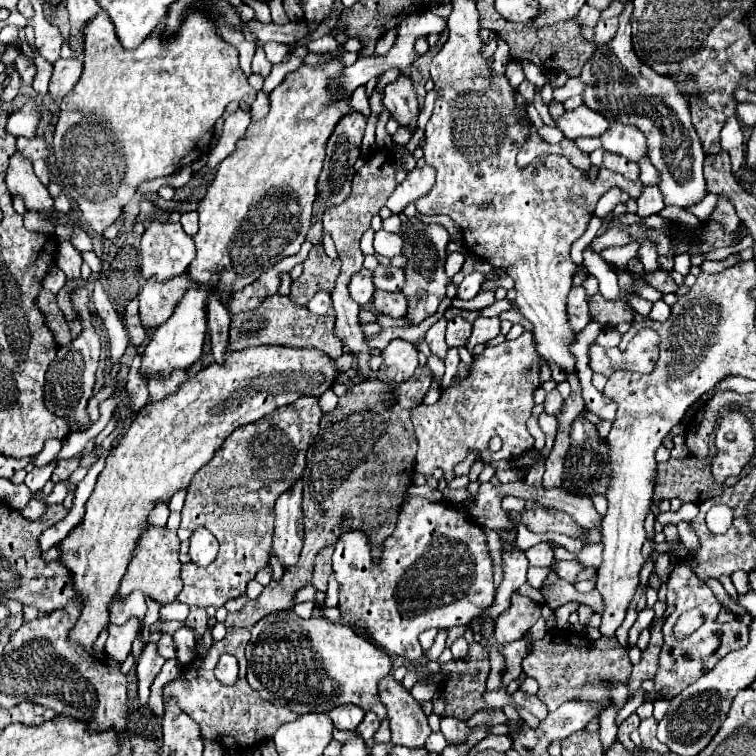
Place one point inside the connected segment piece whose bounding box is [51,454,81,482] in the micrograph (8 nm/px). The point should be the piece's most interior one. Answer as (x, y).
(64, 467)

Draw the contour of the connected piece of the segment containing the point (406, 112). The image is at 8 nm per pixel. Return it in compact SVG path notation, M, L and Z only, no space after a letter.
M399 74L393 82L385 86L383 104L395 116L401 126L417 126L419 104L413 90L413 82L407 74Z

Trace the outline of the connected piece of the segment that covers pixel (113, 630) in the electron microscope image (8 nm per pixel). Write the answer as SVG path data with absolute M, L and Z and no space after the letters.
M129 620L123 626L109 626L109 638L105 642L105 652L109 658L113 658L115 662L123 662L129 656L131 650L131 642L135 640L135 634L139 630L139 622Z

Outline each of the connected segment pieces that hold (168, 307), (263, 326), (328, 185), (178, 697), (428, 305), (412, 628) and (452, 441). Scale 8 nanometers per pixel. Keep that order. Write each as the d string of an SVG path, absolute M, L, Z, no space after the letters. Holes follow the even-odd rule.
M187 274L173 276L165 282L149 278L139 294L139 316L145 330L155 330L161 326L181 302L189 288L199 288Z
M279 294L265 300L265 304L259 308L239 312L231 318L227 350L243 350L243 348L261 346L261 344L313 348L313 350L325 352L331 360L337 360L343 354L343 346L341 346L341 342L337 342L337 338L333 334L333 314L329 314L329 316L309 314L307 308L293 306L293 302L287 296L279 296Z
M351 110L347 112L339 124L335 126L333 134L329 136L327 140L327 156L325 156L325 162L323 162L323 170L321 170L321 176L319 176L319 194L323 198L321 206L333 206L337 202L343 202L345 196L349 194L351 190L351 180L353 180L353 164L355 160L359 158L359 152L361 152L361 140L363 140L363 134L365 134L365 116Z
M235 628L227 632L227 636L219 642L213 642L209 650L203 654L197 654L189 666L185 666L179 676L163 686L163 702L175 700L177 706L189 714L199 726L201 726L201 736L209 742L221 744L225 750L235 750L235 752L251 752L259 748L261 742L271 740L273 734L281 724L293 722L299 714L293 710L287 710L285 706L273 706L271 702L263 700L249 684L245 678L245 646L249 642L249 630L245 628ZM221 654L233 654L239 660L239 678L233 686L221 684L213 676L213 668L219 660Z
M429 224L425 228L425 234L405 240L403 254L407 254L409 262L403 268L405 276L407 276L407 282L403 286L403 294L405 294L407 306L409 306L405 318L411 324L421 324L425 318L433 316L439 302L445 296L445 286L449 282L449 278L445 276L445 268L443 268L445 266L445 246L447 246L447 242L449 242L449 234L439 224Z
M407 496L395 532L383 542L383 556L379 564L373 564L369 556L369 544L365 534L349 532L339 538L333 552L333 572L339 582L339 608L341 620L363 630L385 652L393 656L417 662L423 658L419 634L429 628L453 628L465 626L473 616L483 614L493 604L493 570L491 556L485 542L485 534L473 522L469 522L457 508L447 502L435 504L421 496Z
M525 330L515 340L505 340L499 346L487 346L483 354L475 356L469 368L469 376L463 380L453 378L451 386L441 392L441 398L435 404L417 404L413 408L413 426L419 440L419 450L415 458L415 470L425 472L425 476L431 476L435 468L443 470L443 478L451 482L455 478L455 466L463 462L471 452L477 452L477 458L483 462L491 460L515 460L523 456L525 452L533 450L533 436L529 434L525 422L531 416L533 392L539 388L539 372L541 372L541 358L533 350L533 332ZM493 436L499 436L503 446L501 450L493 452L489 450L489 440Z

